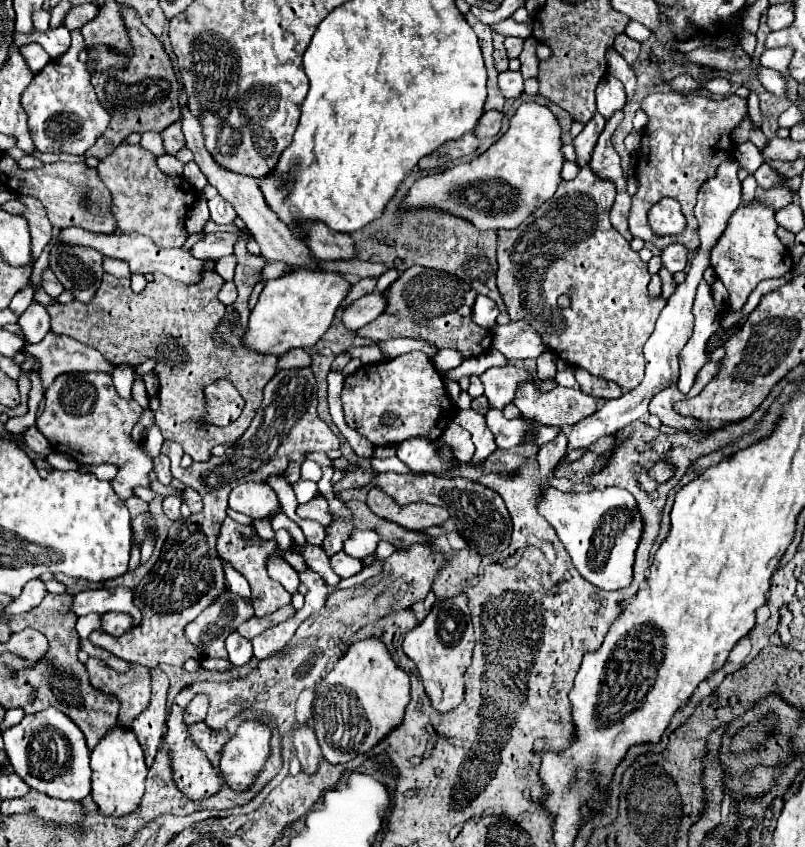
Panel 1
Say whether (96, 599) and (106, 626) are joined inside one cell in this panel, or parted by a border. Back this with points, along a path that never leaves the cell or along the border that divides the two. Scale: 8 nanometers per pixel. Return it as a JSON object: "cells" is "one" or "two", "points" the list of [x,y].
{"cells":"two","points":[[101,615],[112,611],[128,614],[130,617],[133,618],[132,625],[134,625],[134,627]]}

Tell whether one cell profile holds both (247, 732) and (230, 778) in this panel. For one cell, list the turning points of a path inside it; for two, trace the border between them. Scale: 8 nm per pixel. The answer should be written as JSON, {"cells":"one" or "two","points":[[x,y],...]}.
{"cells":"one","points":[[236,776]]}

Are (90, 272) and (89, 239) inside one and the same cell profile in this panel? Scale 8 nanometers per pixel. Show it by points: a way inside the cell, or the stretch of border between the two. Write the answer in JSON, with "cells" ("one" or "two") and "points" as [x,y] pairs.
{"cells":"two","points":[[48,269],[50,249],[52,249],[52,247],[58,243],[83,245],[89,248],[94,248],[95,250],[101,252],[101,254],[104,257]]}

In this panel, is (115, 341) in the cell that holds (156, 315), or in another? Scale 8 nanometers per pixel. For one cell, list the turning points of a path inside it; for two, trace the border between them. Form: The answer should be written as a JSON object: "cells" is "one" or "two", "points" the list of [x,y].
{"cells":"one","points":[[120,337]]}

